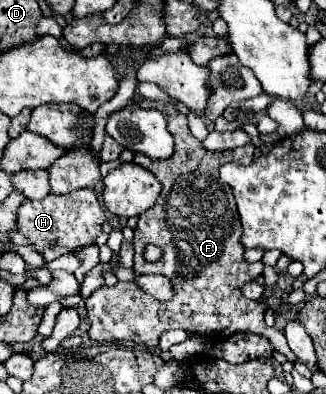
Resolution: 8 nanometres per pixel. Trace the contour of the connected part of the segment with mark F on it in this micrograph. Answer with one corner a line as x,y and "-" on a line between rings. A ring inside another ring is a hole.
182,112
168,116
168,130
176,142
172,158
150,160
148,156
136,154
132,160
152,172
162,184
156,206
138,216
132,268
136,274
162,274
170,278
176,294
170,302
160,302
138,286
132,286
132,282
100,286
86,298
86,310
92,324
88,336
96,342
132,342
152,350
158,348
160,334
172,328
184,328
190,334
208,336
214,342
222,342
236,332
254,332
266,336
274,350
282,352
290,362
296,362
296,354
288,348
284,332
266,326
264,304
260,300
248,300
242,294
242,286
256,280
262,274
264,264
250,264
244,260
246,248
240,242
242,224
236,200
230,186
218,176
218,168
226,162
252,162
254,146
246,144
234,150
210,152
192,136
188,118
-
150,242
164,250
164,256
154,264
148,264
142,258
144,246

